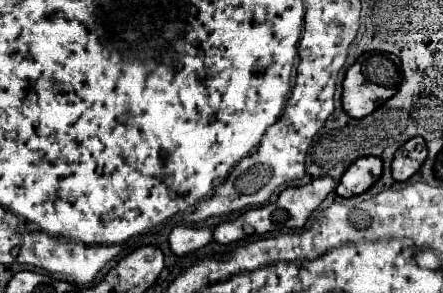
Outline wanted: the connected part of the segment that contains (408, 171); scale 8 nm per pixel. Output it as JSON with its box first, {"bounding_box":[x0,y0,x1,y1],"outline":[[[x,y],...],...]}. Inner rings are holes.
{"bounding_box":[391,137,427,181],"outline":[[[413,137],[407,143],[403,143],[397,149],[393,163],[391,163],[393,179],[407,181],[411,175],[415,175],[419,171],[425,157],[427,157],[427,147],[425,147],[425,141],[421,137]]]}

